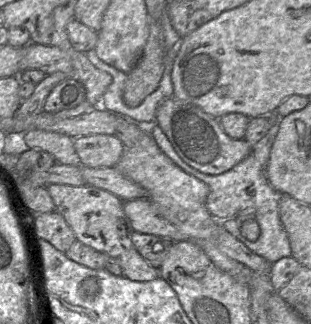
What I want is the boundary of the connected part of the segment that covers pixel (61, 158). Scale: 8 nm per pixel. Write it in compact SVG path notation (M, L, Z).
M32 129L25 133L24 141L29 148L41 149L50 153L57 163L63 165L79 164L74 140L65 134Z

